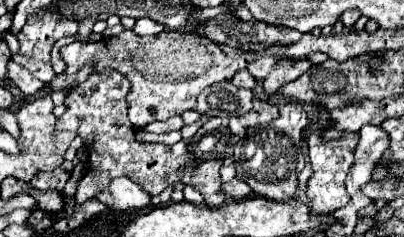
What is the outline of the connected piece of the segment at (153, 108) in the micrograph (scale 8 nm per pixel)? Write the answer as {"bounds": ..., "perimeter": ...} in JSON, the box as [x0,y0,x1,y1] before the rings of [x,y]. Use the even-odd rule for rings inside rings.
{"bounds":[49,30,255,128],"perimeter":[[[125,30],[119,36],[113,38],[101,38],[99,42],[71,42],[67,46],[63,46],[61,50],[61,58],[65,62],[65,72],[55,74],[53,82],[49,84],[51,90],[63,90],[63,88],[71,88],[75,82],[83,82],[89,74],[101,70],[101,68],[113,68],[117,72],[121,72],[129,82],[131,82],[131,92],[127,98],[129,104],[129,120],[135,128],[143,128],[149,122],[155,120],[169,120],[171,116],[183,114],[185,110],[193,110],[197,104],[197,96],[205,86],[211,86],[215,82],[221,80],[231,80],[233,72],[243,70],[249,62],[255,60],[255,56],[247,54],[241,56],[237,60],[227,58],[213,42],[199,38],[197,34],[191,32],[161,32],[159,36],[137,36],[133,30]]]}

